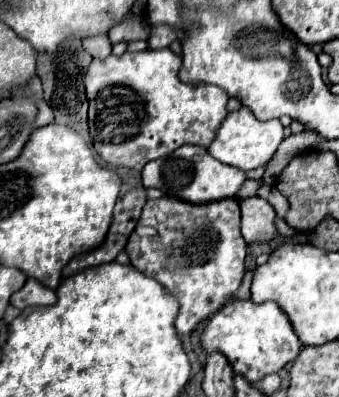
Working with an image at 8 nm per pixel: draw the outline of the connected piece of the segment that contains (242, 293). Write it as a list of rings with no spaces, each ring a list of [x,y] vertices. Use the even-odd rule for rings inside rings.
[[[247,271],[242,280],[242,284],[238,290],[233,294],[237,299],[249,299],[251,296],[250,286],[253,279],[253,271]]]

